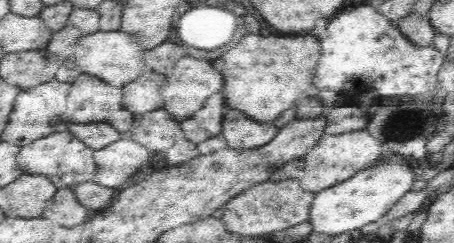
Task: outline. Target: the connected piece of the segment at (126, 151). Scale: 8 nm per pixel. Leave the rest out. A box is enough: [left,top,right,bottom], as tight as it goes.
[93,137,150,189]

